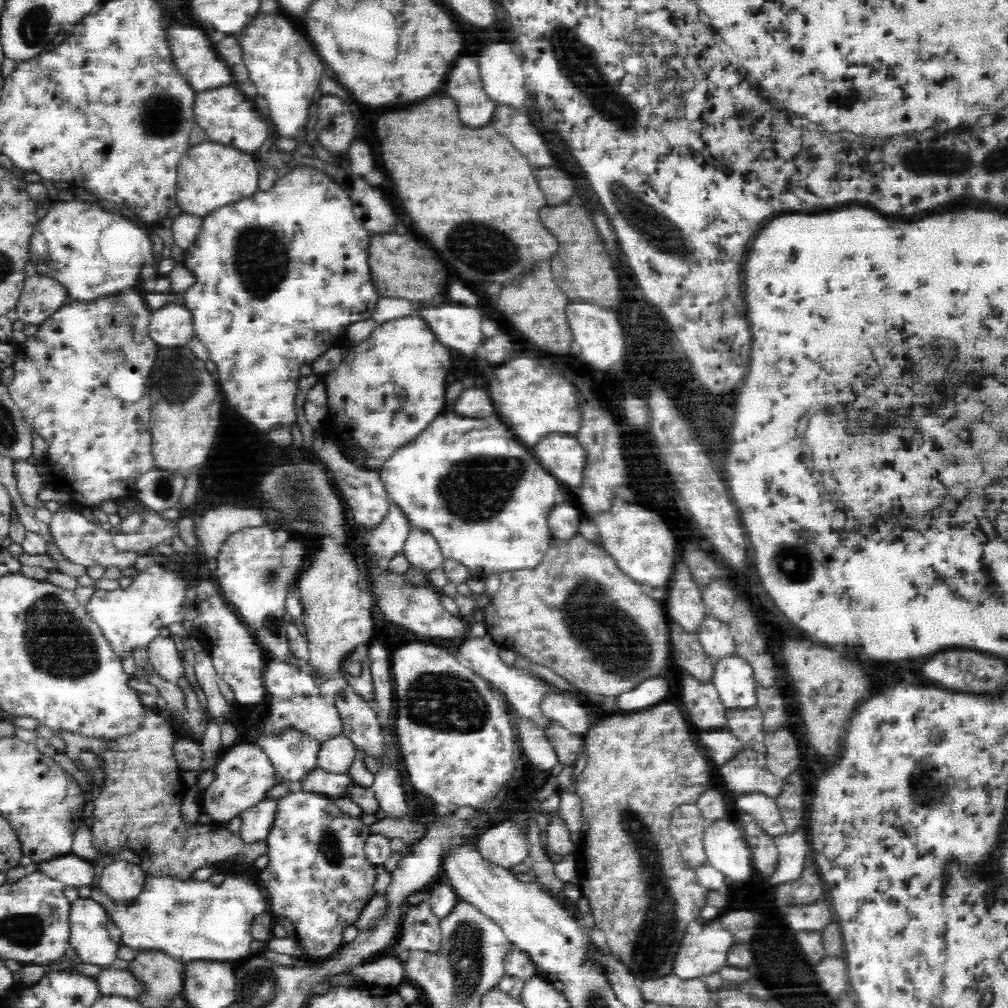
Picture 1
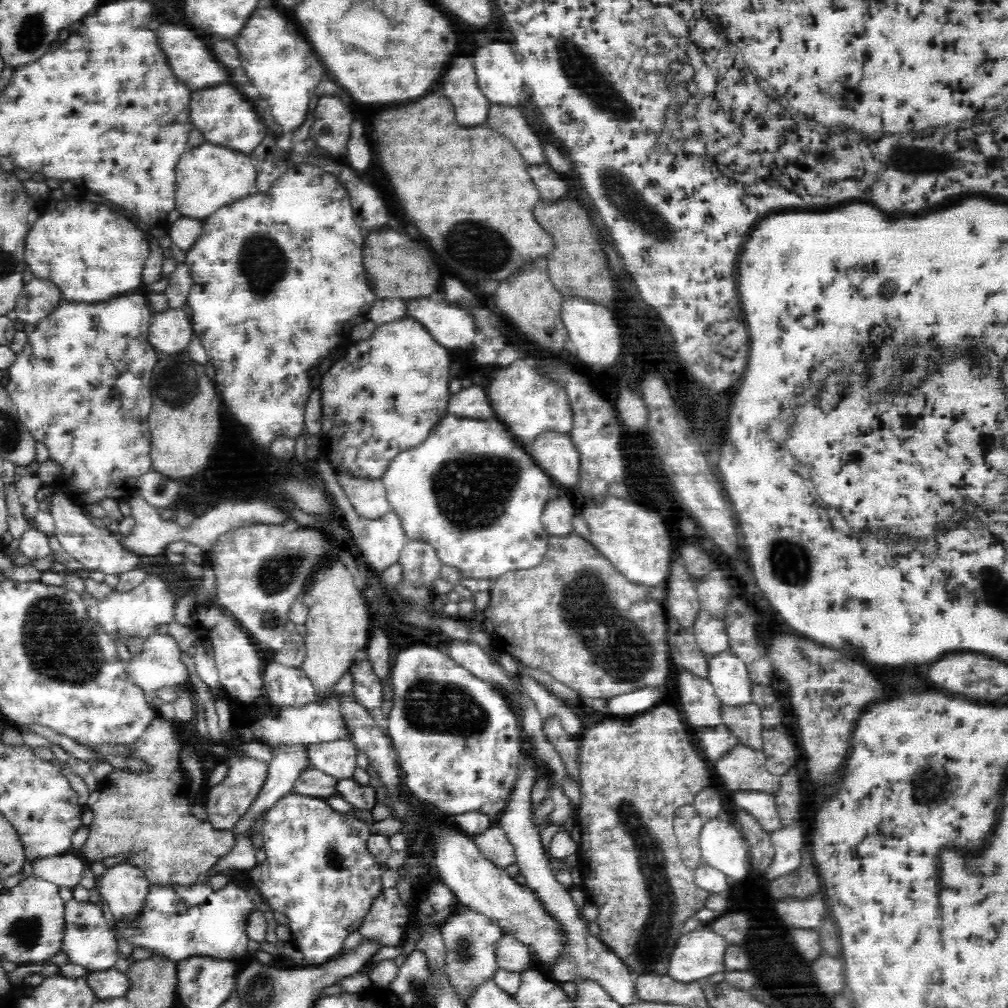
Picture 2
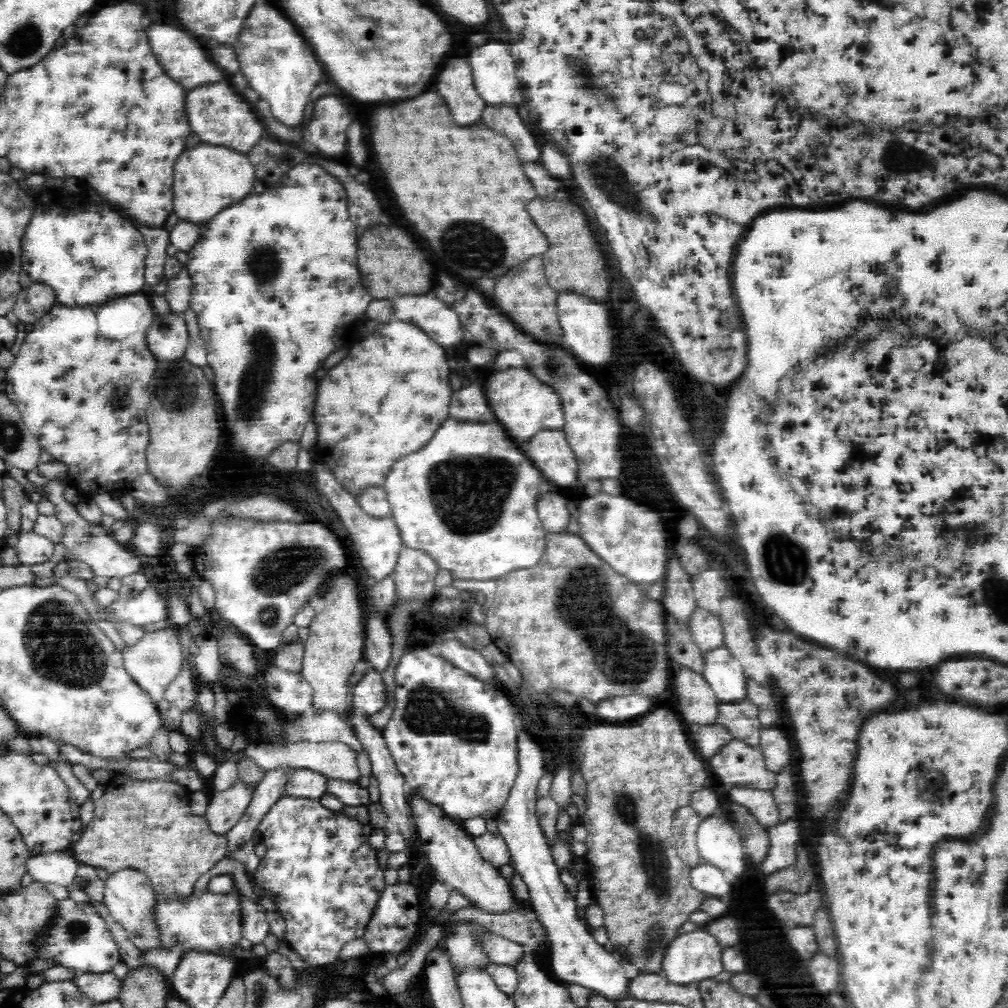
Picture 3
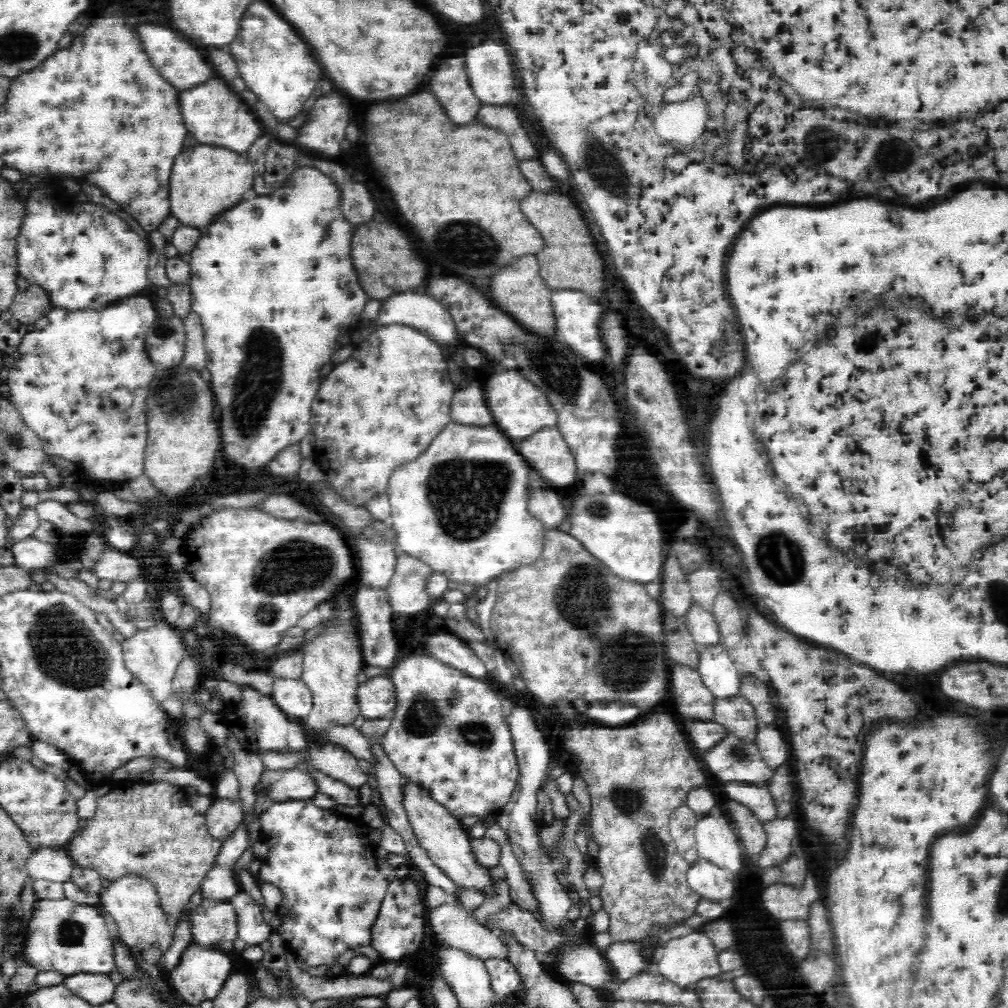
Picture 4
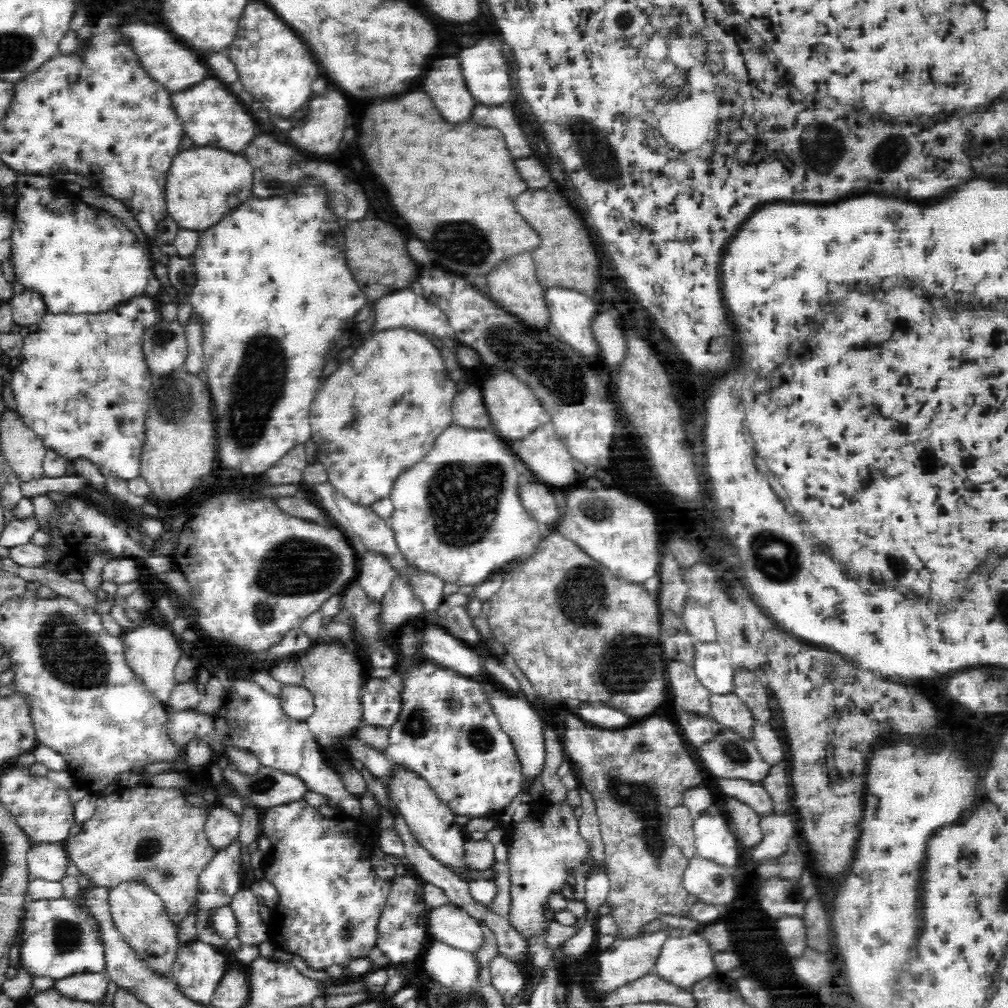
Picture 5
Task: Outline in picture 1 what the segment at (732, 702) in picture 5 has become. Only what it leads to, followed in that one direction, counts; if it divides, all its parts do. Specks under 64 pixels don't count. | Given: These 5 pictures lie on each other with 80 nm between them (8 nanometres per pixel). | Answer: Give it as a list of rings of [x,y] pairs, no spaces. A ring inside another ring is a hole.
[[[756,706],[748,710],[730,710],[725,712],[726,727],[738,740],[741,740],[754,752],[766,754],[764,738],[766,732],[763,729],[763,714]]]

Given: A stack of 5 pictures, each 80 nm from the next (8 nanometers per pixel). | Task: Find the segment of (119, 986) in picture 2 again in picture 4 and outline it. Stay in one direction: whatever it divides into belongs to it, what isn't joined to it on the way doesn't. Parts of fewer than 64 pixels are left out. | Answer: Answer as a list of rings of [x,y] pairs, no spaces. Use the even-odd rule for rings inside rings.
[[[73,974],[67,976],[63,984],[73,994],[90,1003],[92,1007],[112,1001],[117,988],[110,979],[110,974]]]

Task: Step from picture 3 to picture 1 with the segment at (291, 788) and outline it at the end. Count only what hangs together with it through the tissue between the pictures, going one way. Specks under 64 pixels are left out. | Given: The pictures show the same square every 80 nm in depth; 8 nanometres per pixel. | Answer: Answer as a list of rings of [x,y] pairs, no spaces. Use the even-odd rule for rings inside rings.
[[[316,767],[308,772],[298,790],[326,794],[336,801],[340,798],[350,798],[349,789],[353,785],[355,783],[349,773],[336,774]]]

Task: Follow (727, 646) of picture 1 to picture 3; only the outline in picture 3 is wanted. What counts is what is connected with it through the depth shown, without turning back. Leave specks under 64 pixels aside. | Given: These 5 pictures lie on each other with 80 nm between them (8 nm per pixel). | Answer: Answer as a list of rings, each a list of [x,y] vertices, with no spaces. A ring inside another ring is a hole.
[[[697,606],[692,612],[688,626],[703,655],[724,646],[724,631],[718,615]]]

